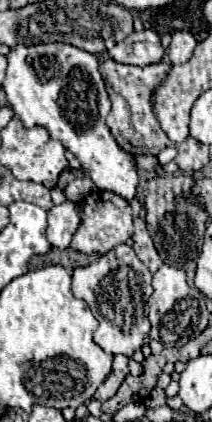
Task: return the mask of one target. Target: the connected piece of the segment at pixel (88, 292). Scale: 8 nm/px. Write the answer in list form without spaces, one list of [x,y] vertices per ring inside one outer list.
[[[126,244],[116,246],[90,266],[74,268],[72,274],[72,294],[84,300],[96,314],[100,326],[94,332],[94,342],[108,354],[124,354],[130,358],[142,348],[144,336],[150,332],[146,300],[152,292],[152,272]]]

